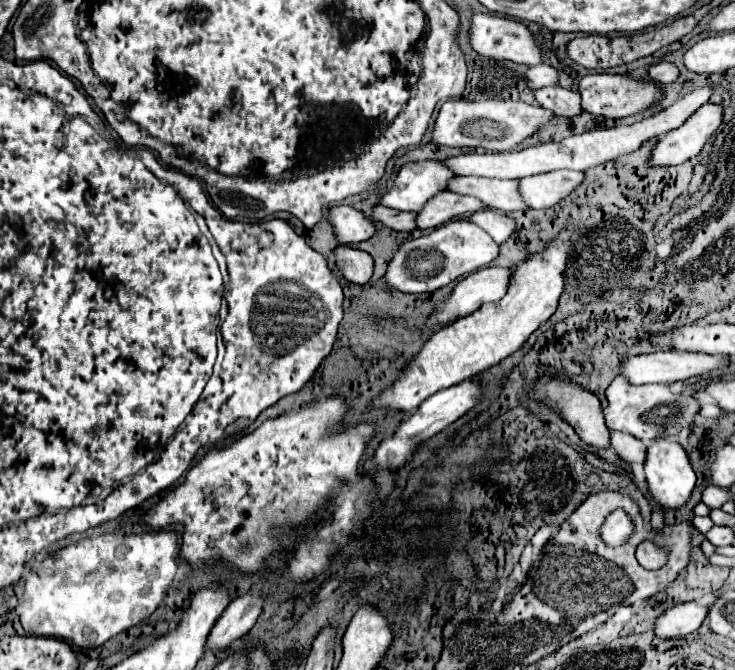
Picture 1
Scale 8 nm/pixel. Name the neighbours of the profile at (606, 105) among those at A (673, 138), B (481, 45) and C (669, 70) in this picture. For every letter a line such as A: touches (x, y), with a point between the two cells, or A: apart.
A: apart
B: apart
C: touches (652, 81)

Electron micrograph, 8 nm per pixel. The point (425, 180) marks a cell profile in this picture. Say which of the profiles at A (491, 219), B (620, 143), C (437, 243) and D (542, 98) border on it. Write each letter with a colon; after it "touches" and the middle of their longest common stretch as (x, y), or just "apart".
A: apart
B: touches (448, 168)
C: apart
D: apart

